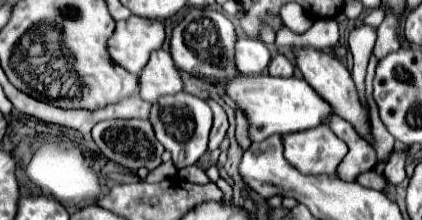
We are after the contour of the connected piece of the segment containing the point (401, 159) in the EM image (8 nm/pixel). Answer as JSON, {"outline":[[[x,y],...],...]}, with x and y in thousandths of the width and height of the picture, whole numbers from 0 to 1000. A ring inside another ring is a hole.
{"outline":[[[936,691],[927,709],[927,727],[912,755],[908,800],[912,800],[922,845],[936,845],[936,836],[955,827],[955,809],[960,809],[960,691]]]}

